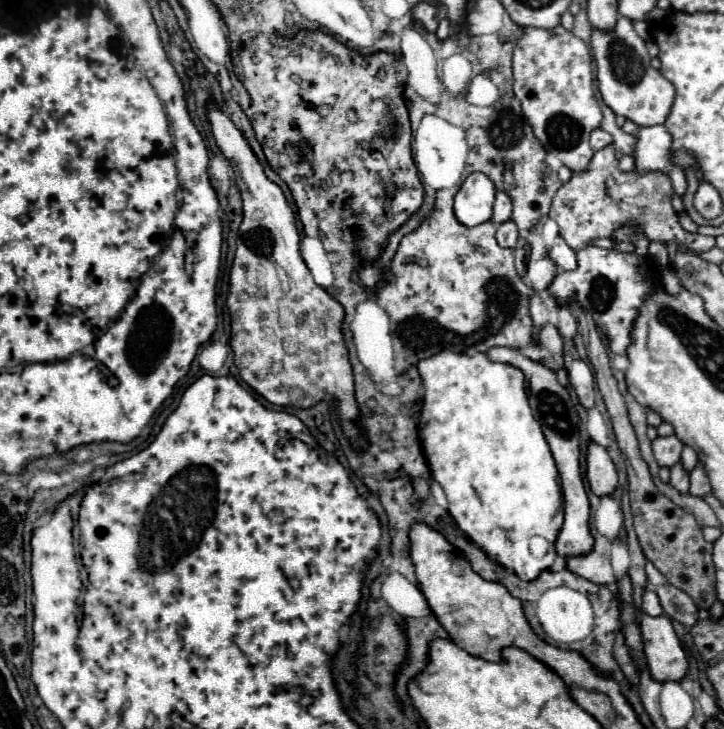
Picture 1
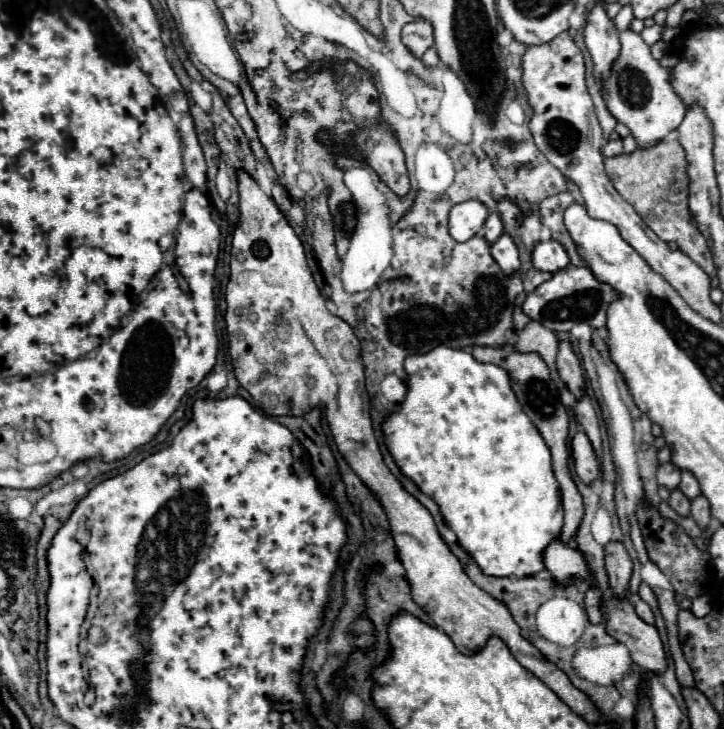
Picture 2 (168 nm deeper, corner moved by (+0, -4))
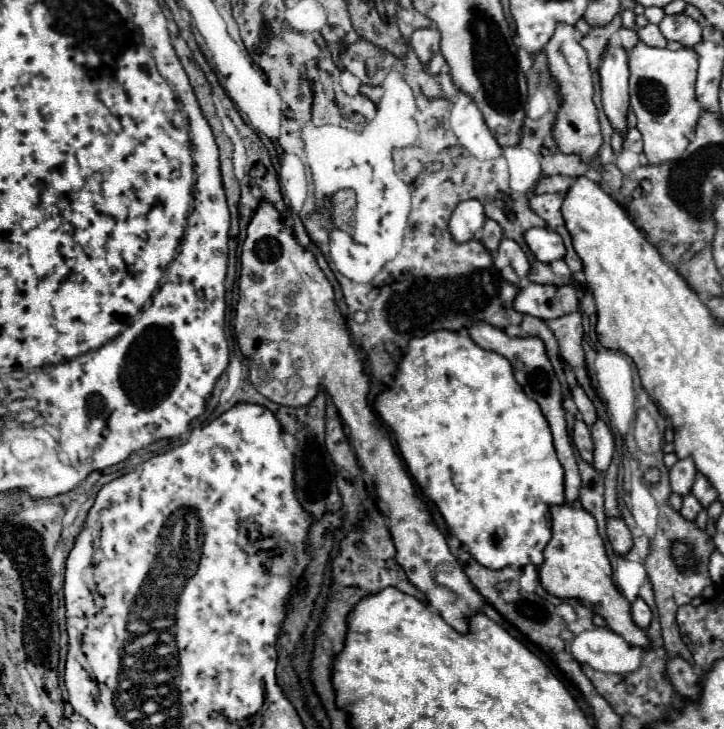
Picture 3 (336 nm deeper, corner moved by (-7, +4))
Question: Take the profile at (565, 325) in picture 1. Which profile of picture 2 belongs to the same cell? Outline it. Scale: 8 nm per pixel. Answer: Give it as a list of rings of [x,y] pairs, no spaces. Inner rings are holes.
[[[560,340],[558,346],[558,374],[576,396],[582,396],[584,374],[582,374],[580,360],[568,340]]]

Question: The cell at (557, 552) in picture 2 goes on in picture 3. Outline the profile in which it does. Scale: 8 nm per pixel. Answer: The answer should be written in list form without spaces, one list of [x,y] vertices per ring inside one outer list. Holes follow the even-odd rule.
[[[565,502],[551,506],[551,522],[553,522],[553,538],[545,548],[545,560],[539,566],[539,582],[551,596],[557,598],[575,598],[583,606],[591,606],[595,614],[609,620],[609,628],[619,634],[625,642],[633,646],[647,648],[649,638],[647,632],[637,628],[631,618],[631,604],[617,590],[611,580],[611,564],[605,554],[603,540],[597,532],[595,518],[579,504]]]

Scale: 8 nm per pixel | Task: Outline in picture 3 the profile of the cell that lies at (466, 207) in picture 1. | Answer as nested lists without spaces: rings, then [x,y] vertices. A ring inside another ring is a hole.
[[[465,200],[455,208],[449,220],[449,232],[451,238],[461,244],[475,238],[477,232],[483,228],[483,224],[485,224],[483,204],[479,200]]]

